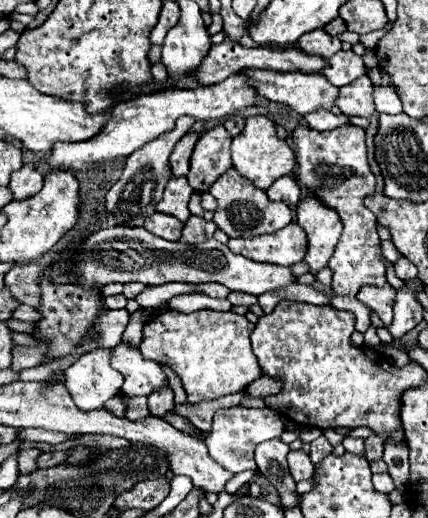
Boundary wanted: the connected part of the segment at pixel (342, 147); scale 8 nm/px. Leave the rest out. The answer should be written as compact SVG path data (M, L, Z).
M298 124L290 134L290 142L296 150L296 172L290 176L300 182L300 186L310 188L322 204L338 212L344 224L338 248L328 262L334 278L332 292L336 296L352 298L362 286L386 286L386 264L376 232L378 222L364 206L364 198L376 192L376 178L368 164L366 132L354 124L344 124L330 132L318 132L310 126Z

